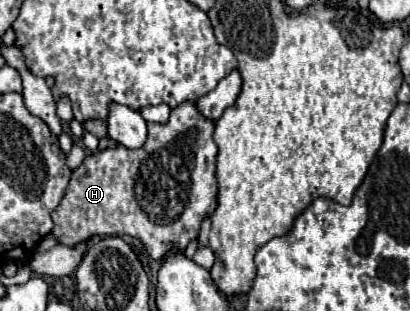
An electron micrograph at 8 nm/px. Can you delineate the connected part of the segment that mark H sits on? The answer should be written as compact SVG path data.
M182 103L172 109L166 125L148 123L148 139L140 149L126 149L116 145L114 149L106 149L102 153L92 153L84 159L84 163L72 171L70 185L60 201L60 205L52 211L54 229L50 235L58 241L58 245L76 247L78 243L92 241L96 235L130 235L142 241L146 253L160 261L164 259L172 247L184 251L190 241L198 237L200 223L216 211L218 205L218 181L216 181L216 155L218 147L212 141L214 123L204 119L194 103Z

